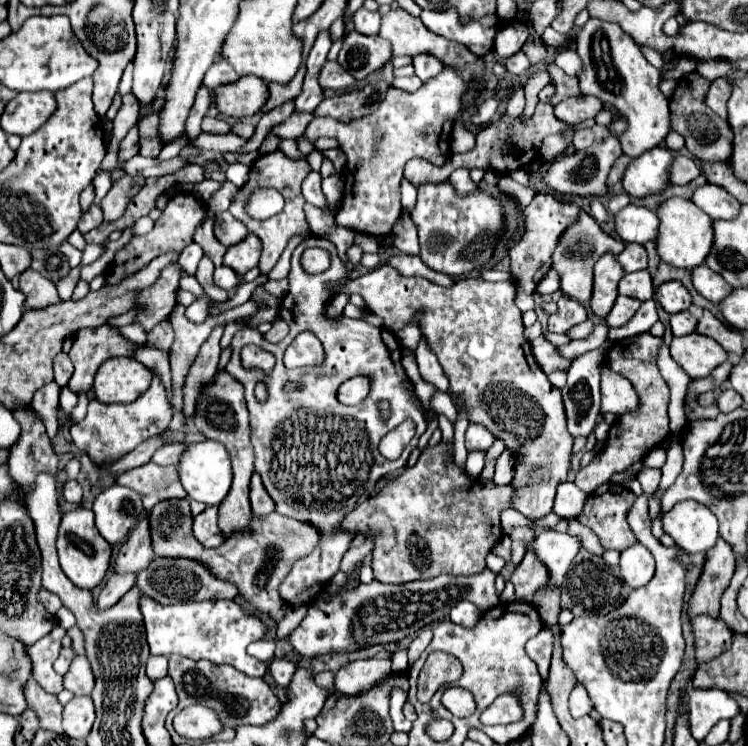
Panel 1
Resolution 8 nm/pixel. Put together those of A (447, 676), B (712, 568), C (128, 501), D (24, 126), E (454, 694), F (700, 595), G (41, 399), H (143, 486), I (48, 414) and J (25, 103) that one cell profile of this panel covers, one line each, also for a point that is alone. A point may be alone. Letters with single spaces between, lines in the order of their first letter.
A
B F
C
D J
E
G I
H

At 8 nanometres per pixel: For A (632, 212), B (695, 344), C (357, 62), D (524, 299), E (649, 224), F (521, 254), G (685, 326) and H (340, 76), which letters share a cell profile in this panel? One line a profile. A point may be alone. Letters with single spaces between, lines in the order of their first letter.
A E
B
C
D F
G
H

